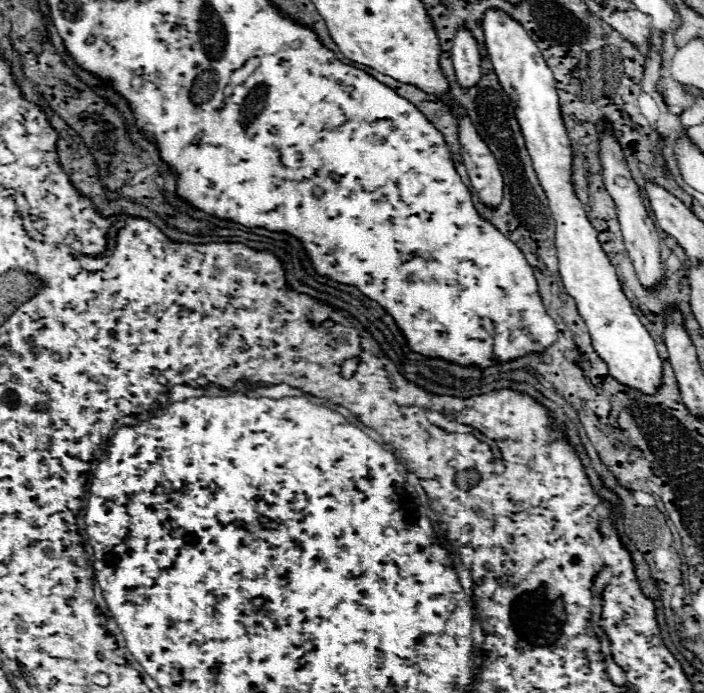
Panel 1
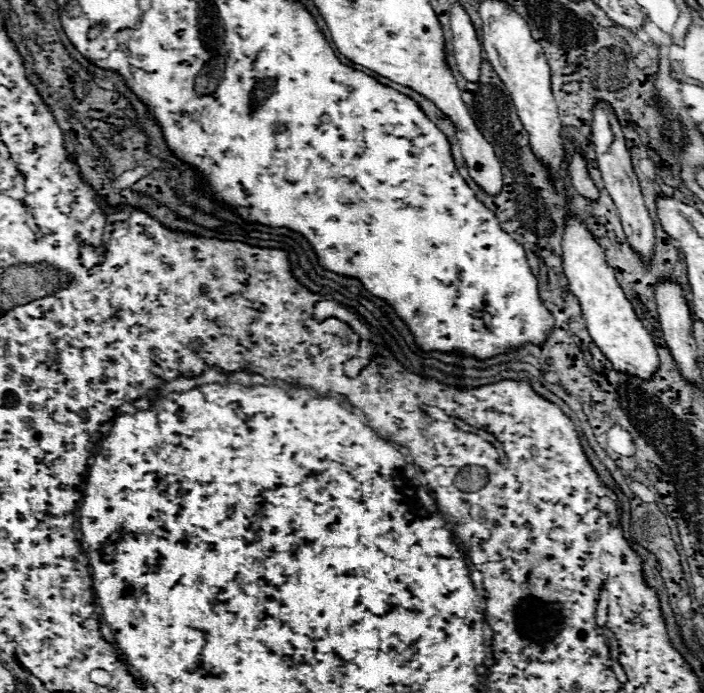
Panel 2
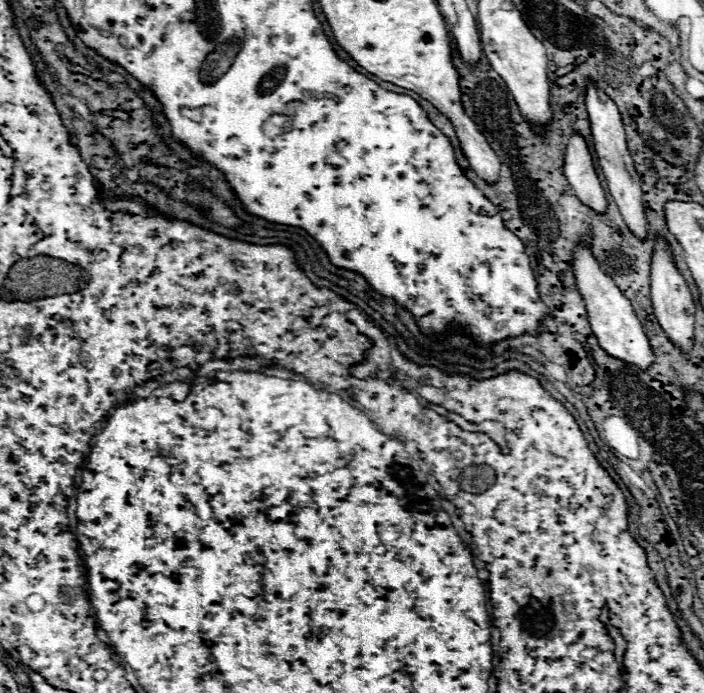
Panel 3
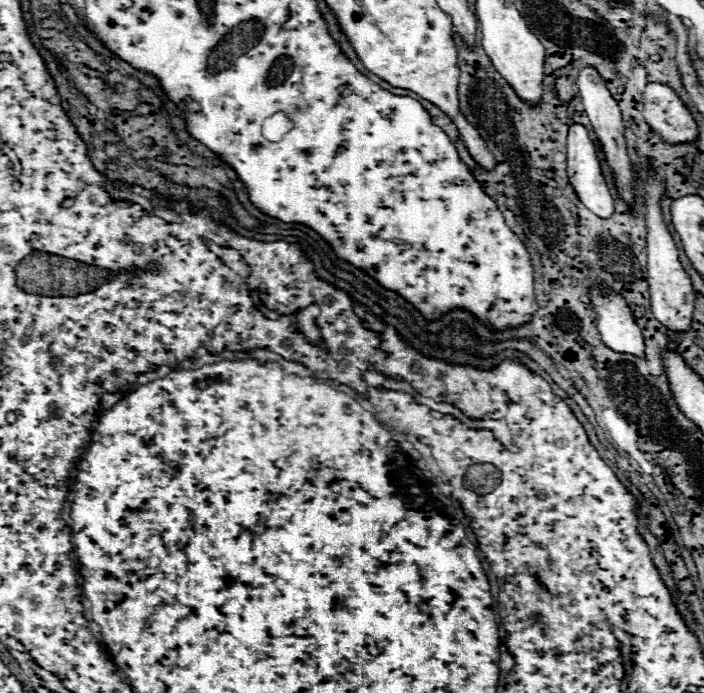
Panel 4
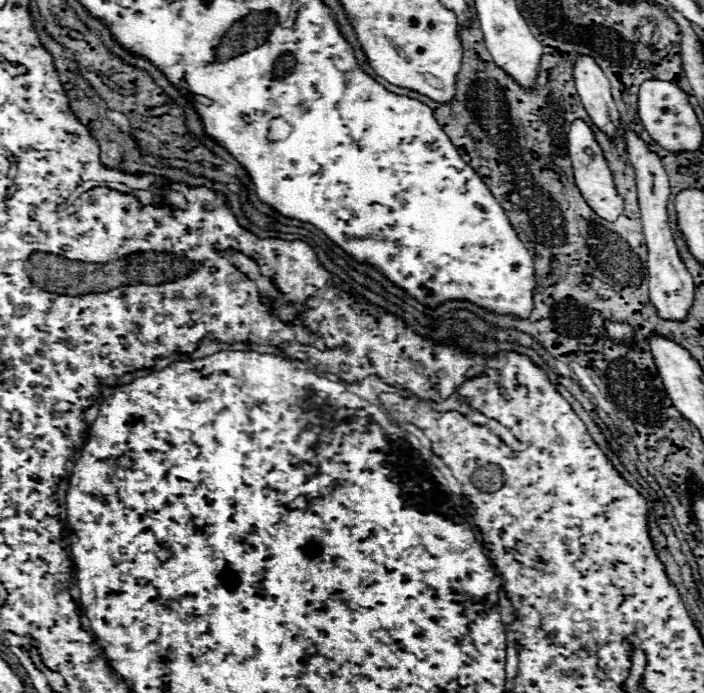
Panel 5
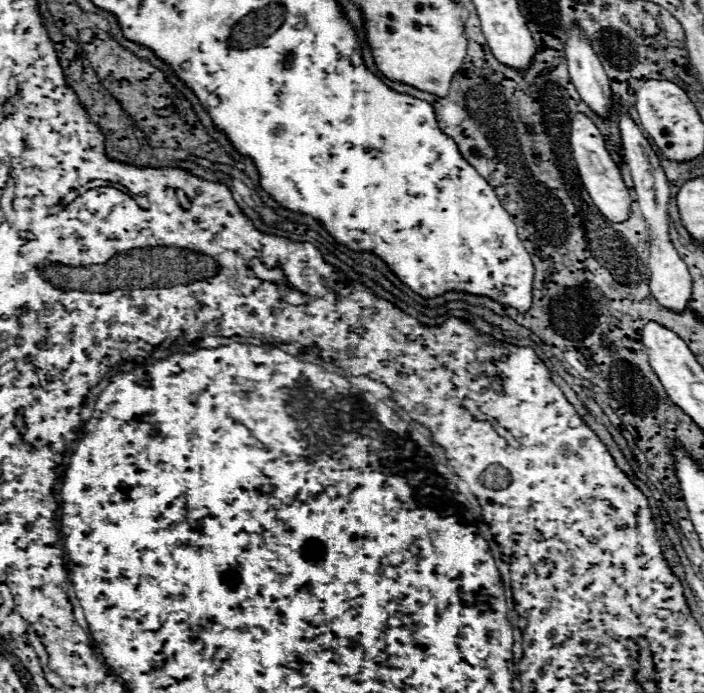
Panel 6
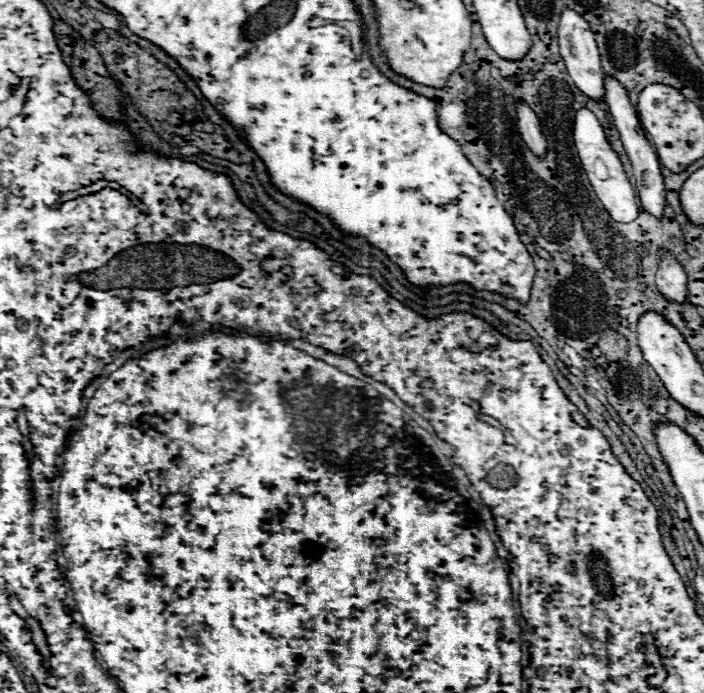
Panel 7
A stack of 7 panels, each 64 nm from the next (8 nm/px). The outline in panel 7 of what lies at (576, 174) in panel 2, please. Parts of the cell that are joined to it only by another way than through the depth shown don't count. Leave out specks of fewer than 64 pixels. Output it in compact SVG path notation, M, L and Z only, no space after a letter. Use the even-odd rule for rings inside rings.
M586 108L578 110L576 118L574 118L574 146L578 150L578 158L582 162L582 168L590 180L590 186L594 188L598 200L602 202L602 206L606 208L610 218L618 220L618 222L632 222L638 216L634 186L630 184L630 180L624 172L624 166L618 160L616 152L610 148L606 134L604 134L604 128L596 120L596 116Z

